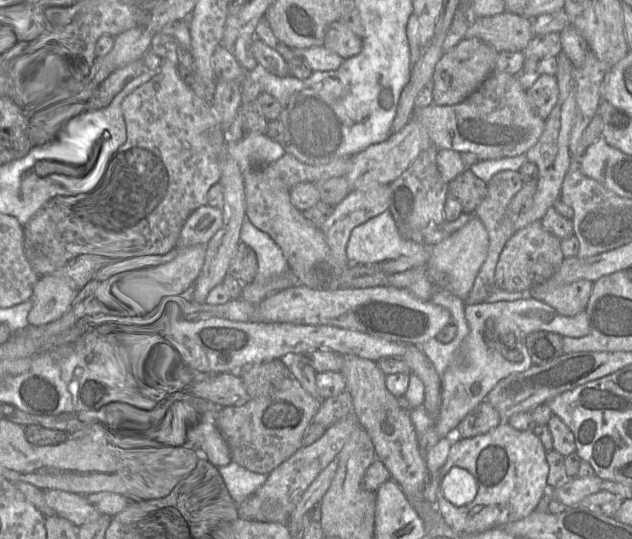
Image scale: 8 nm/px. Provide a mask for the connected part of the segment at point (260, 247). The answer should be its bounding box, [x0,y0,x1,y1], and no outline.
[240,217,288,280]

